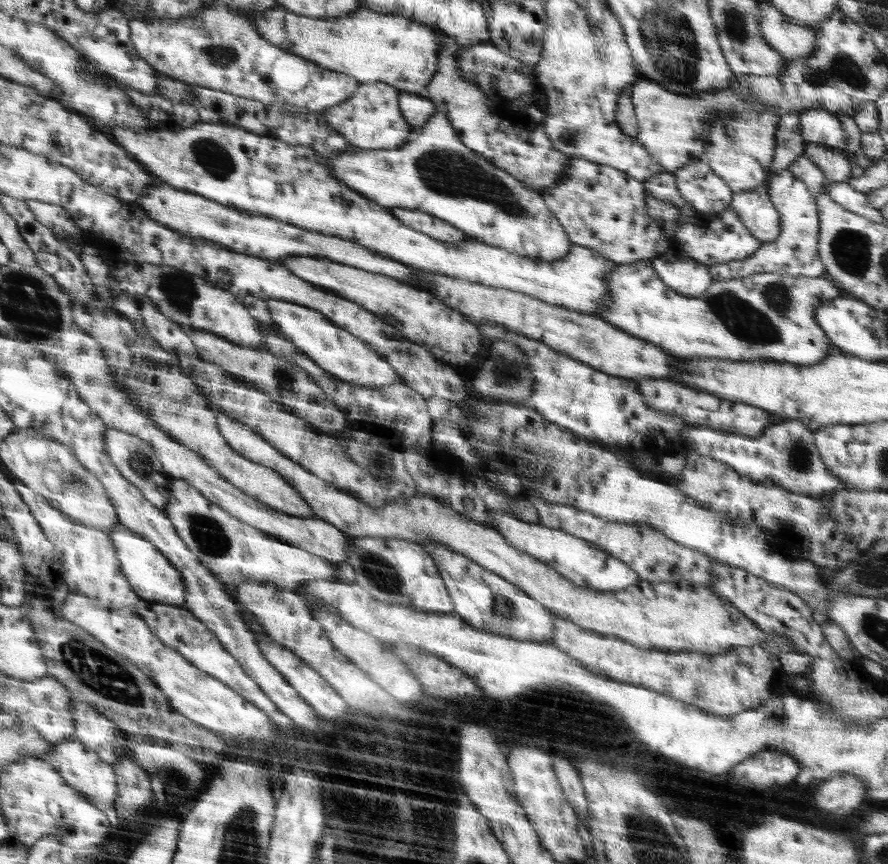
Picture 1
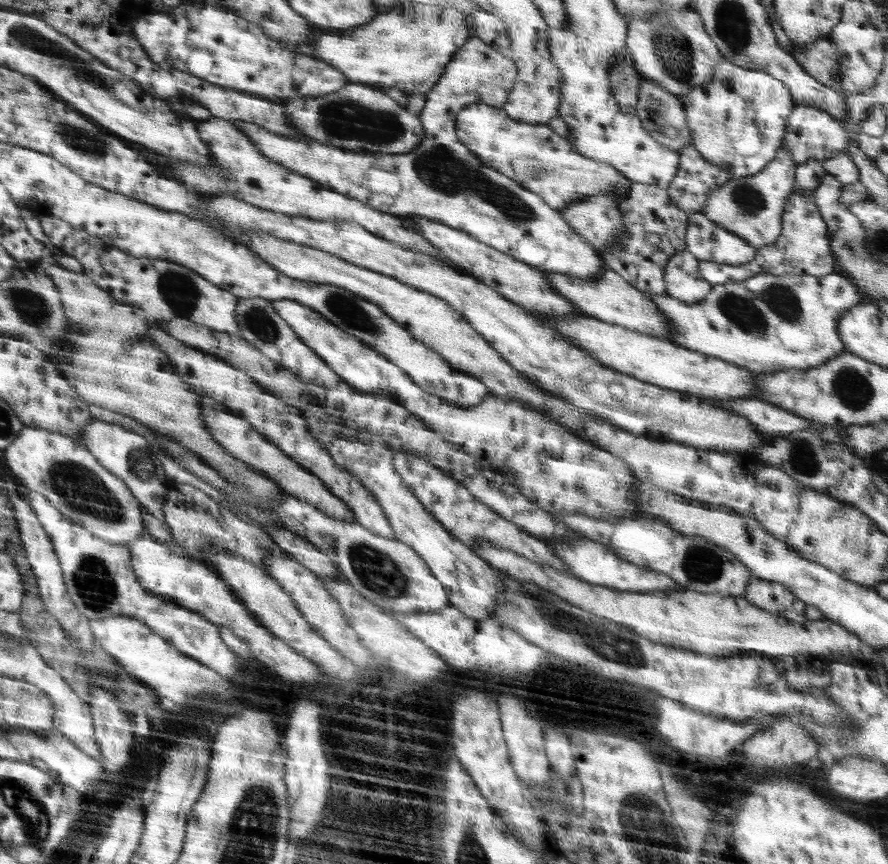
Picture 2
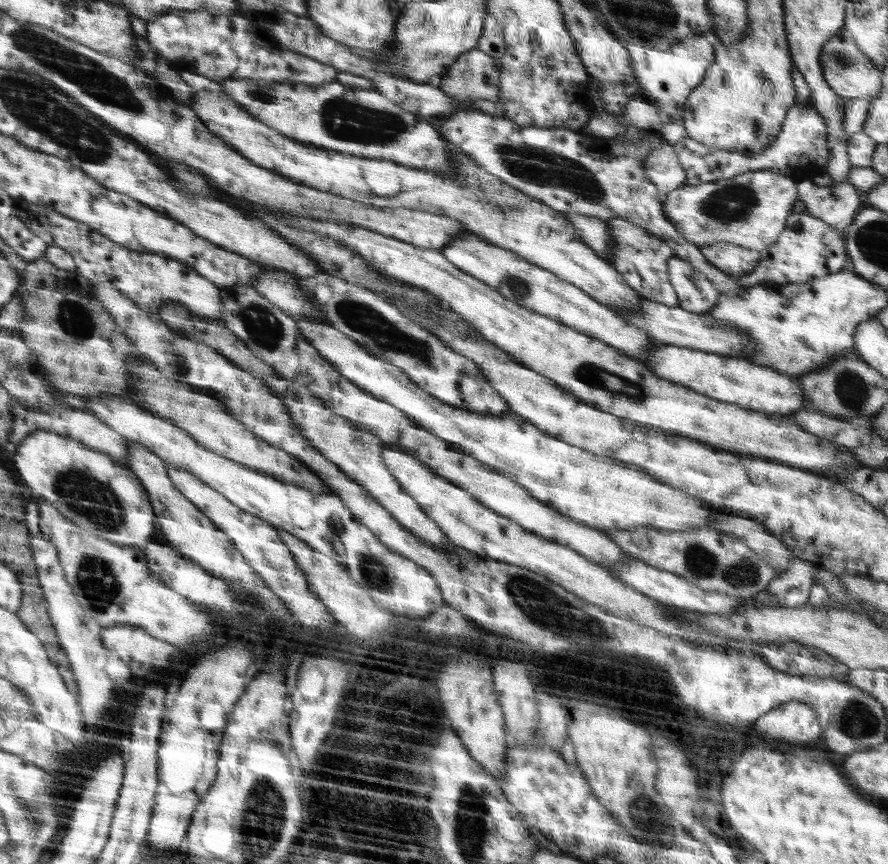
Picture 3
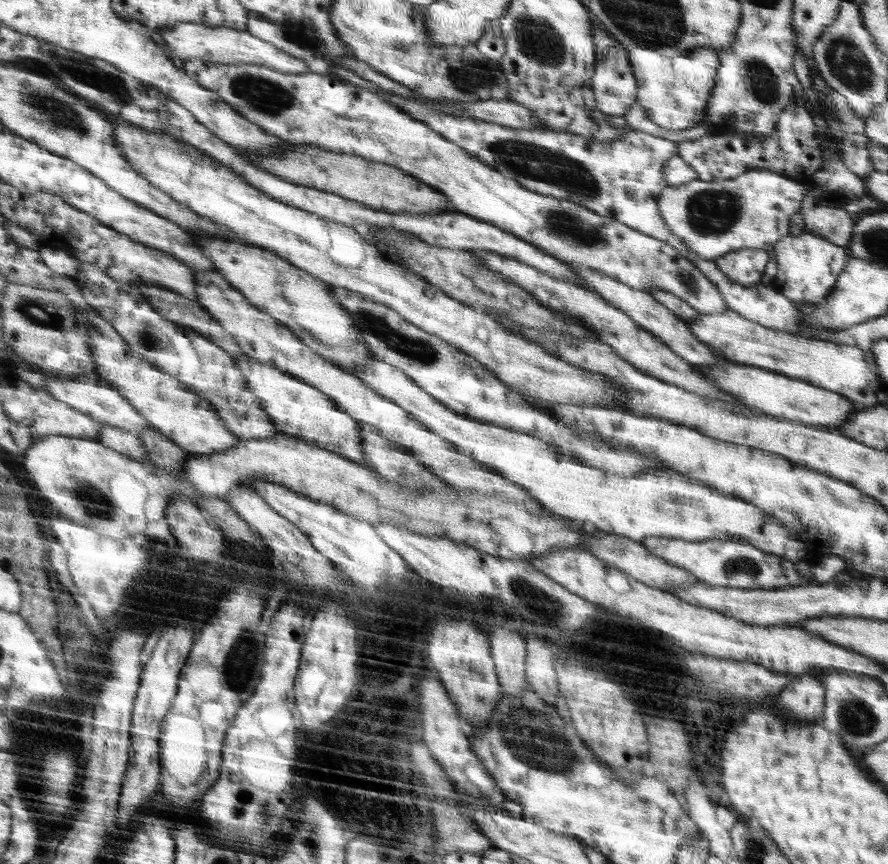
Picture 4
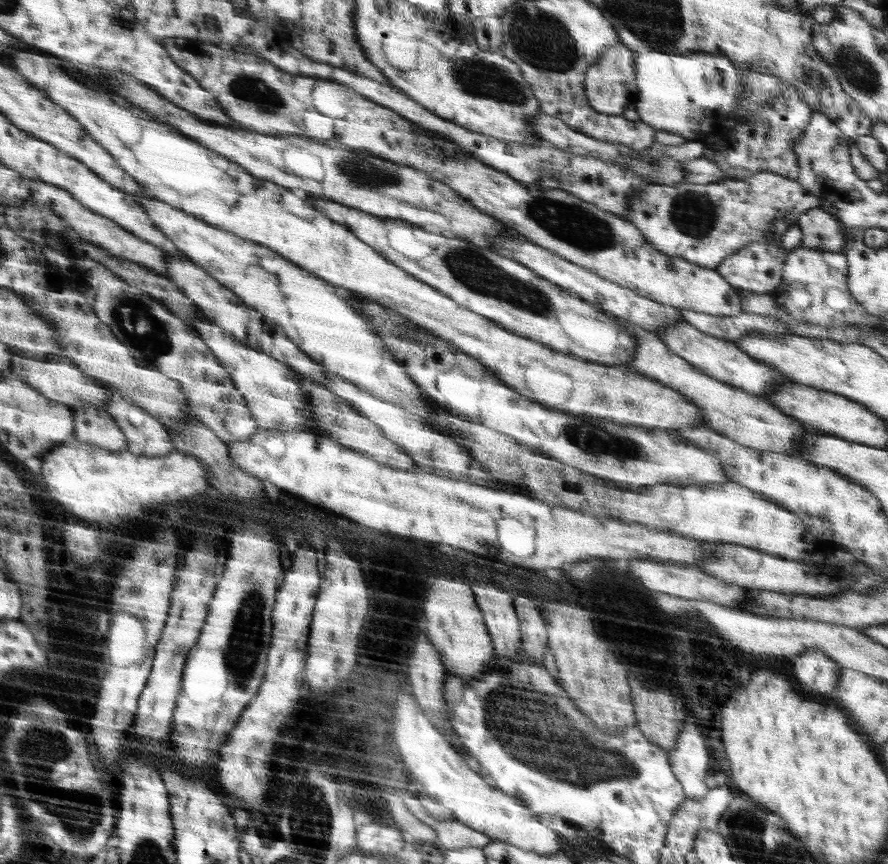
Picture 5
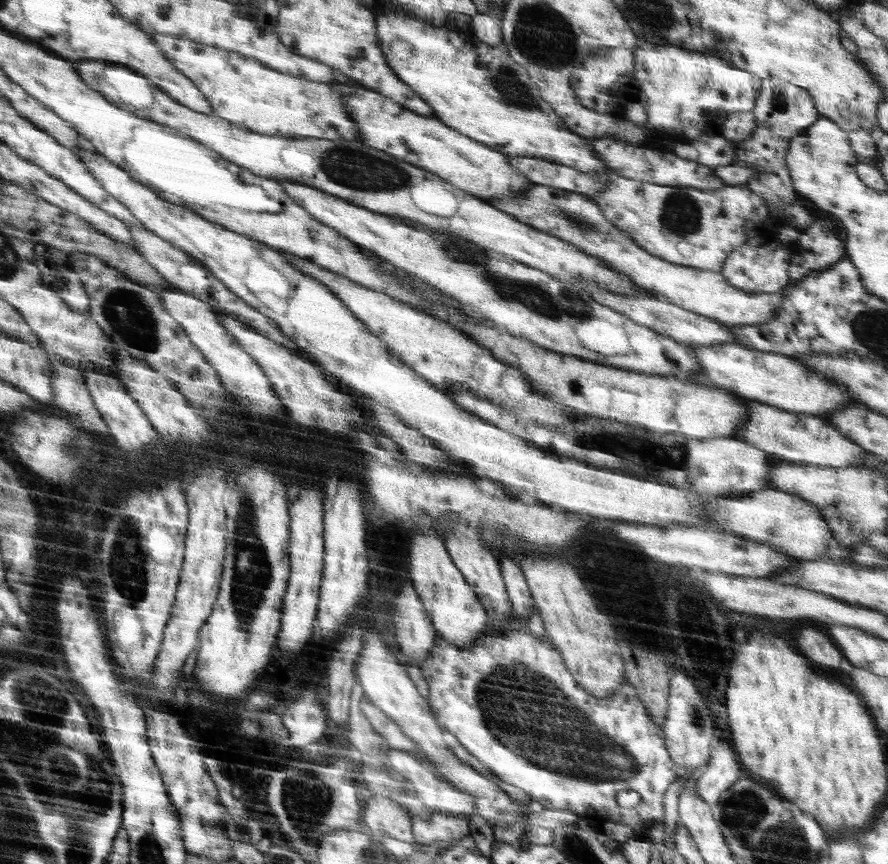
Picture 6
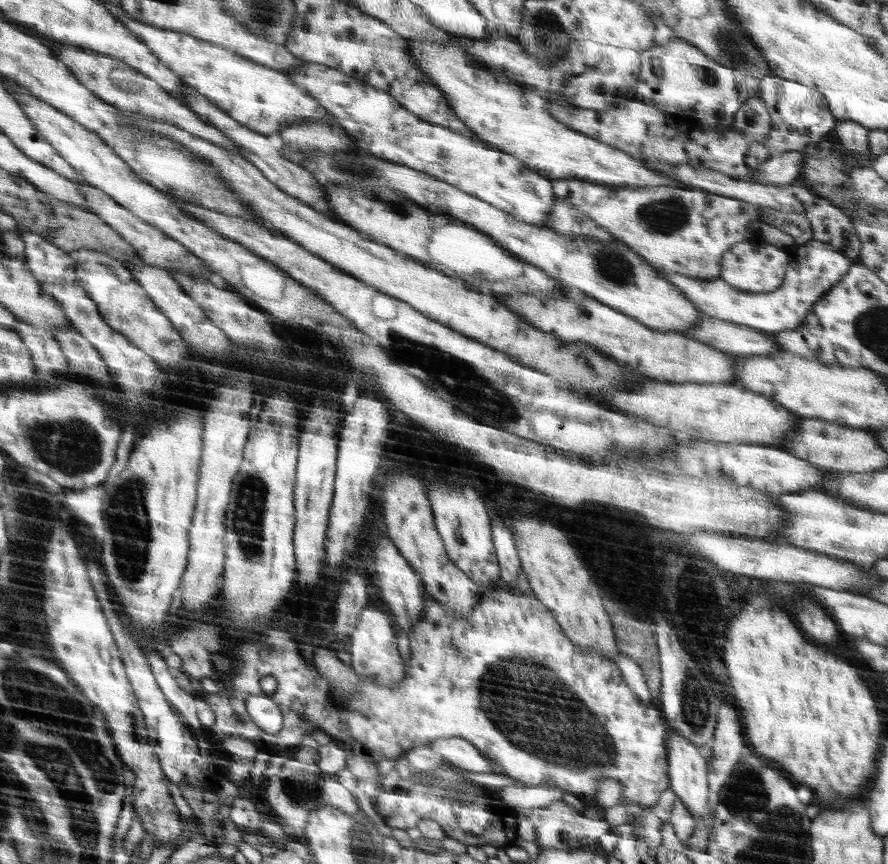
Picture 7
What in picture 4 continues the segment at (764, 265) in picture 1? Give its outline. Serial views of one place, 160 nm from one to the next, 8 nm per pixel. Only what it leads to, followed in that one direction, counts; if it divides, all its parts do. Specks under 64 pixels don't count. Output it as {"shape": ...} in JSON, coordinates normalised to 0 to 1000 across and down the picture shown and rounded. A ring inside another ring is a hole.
{"shape":[[[908,264],[901,272],[887,271],[870,282],[874,299],[874,326],[878,329],[880,338],[894,351],[920,353],[932,341],[938,340],[944,318],[952,311],[956,301],[955,286],[937,282]]]}

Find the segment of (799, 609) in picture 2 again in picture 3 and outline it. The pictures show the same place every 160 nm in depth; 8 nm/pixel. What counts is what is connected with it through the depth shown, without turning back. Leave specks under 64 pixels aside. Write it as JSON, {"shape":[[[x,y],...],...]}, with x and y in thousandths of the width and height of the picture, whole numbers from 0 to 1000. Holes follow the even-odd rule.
{"shape":[[[896,641],[887,660],[866,674],[861,685],[875,690],[876,699],[883,704],[908,700],[916,674],[916,657],[919,653]]]}

